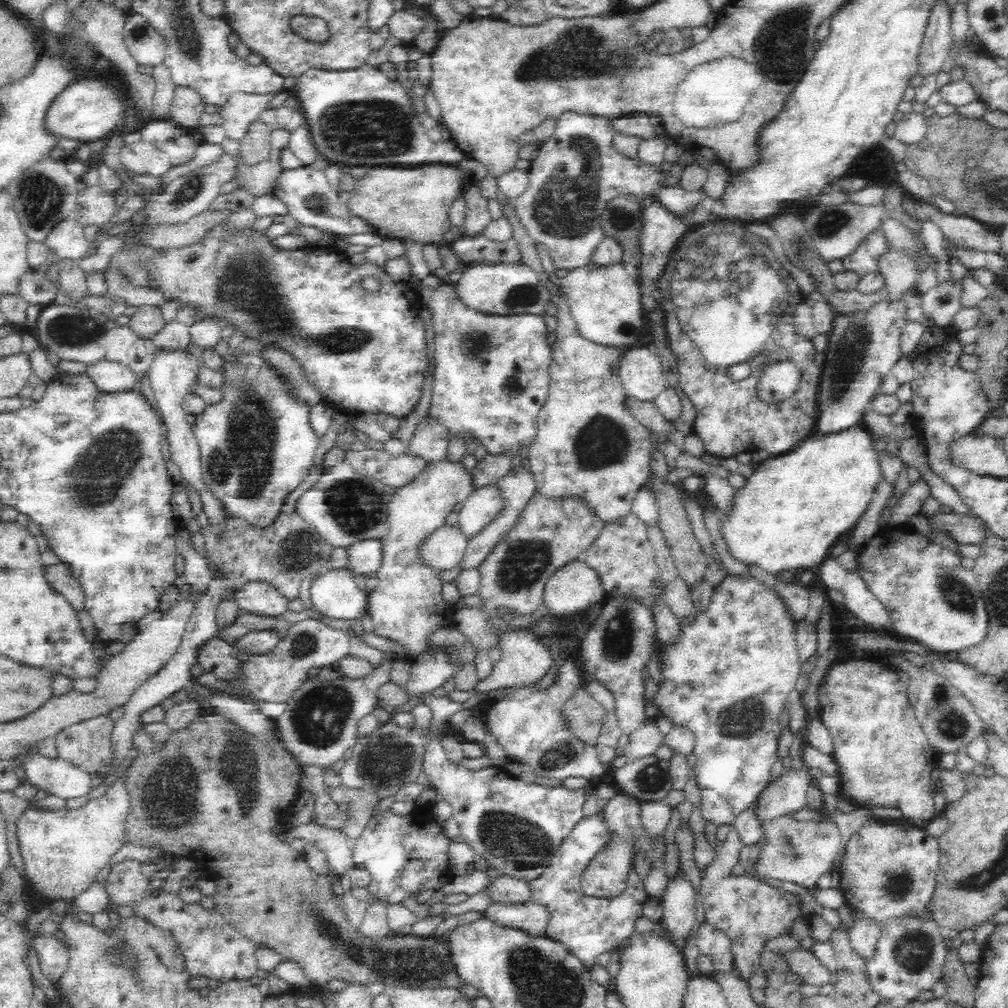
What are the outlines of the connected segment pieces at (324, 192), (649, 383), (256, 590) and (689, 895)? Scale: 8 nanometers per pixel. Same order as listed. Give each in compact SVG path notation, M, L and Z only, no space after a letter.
M313 164L298 168L283 168L276 181L273 195L287 205L287 217L290 220L316 227L326 235L350 236L350 234L364 234L375 230L368 221L352 214L348 204L341 202L339 193L331 187L325 169L314 167Z
M633 346L619 358L617 376L624 394L642 401L654 401L667 381L658 355L649 346Z
M263 582L244 584L242 590L236 591L234 600L241 610L267 617L285 613L289 601Z
M679 872L675 880L667 884L664 894L664 924L676 941L683 942L698 924L698 918L694 914L696 902L692 884Z

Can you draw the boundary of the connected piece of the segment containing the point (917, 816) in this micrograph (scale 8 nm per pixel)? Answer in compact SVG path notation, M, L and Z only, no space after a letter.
M868 657L833 664L817 692L819 714L828 727L834 741L834 760L840 774L840 792L850 796L863 807L865 802L880 806L897 807L903 818L915 823L927 823L938 816L932 799L933 788L930 784L930 772L938 761L940 752L928 744L922 725L914 716L907 697L907 686L900 681L894 669L873 662Z

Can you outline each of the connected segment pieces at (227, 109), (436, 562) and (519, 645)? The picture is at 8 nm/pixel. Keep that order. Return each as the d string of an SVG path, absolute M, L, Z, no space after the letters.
M242 89L232 91L226 97L225 103L216 108L225 136L236 140L242 138L246 127L268 108L267 104L274 95L244 92Z
M445 522L439 525L420 540L413 552L417 563L424 568L450 570L461 561L468 541L454 525Z
M524 629L506 632L500 638L499 644L501 659L492 667L489 678L476 685L480 692L488 692L497 688L514 689L533 686L542 678L546 678L546 674L554 668L554 662L558 660L557 657L554 658L552 649L548 645L544 644L538 636Z

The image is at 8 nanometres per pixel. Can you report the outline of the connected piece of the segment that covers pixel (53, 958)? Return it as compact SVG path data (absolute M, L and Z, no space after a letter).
M37 936L34 949L39 956L41 971L57 981L67 968L68 950L63 941L54 936Z

